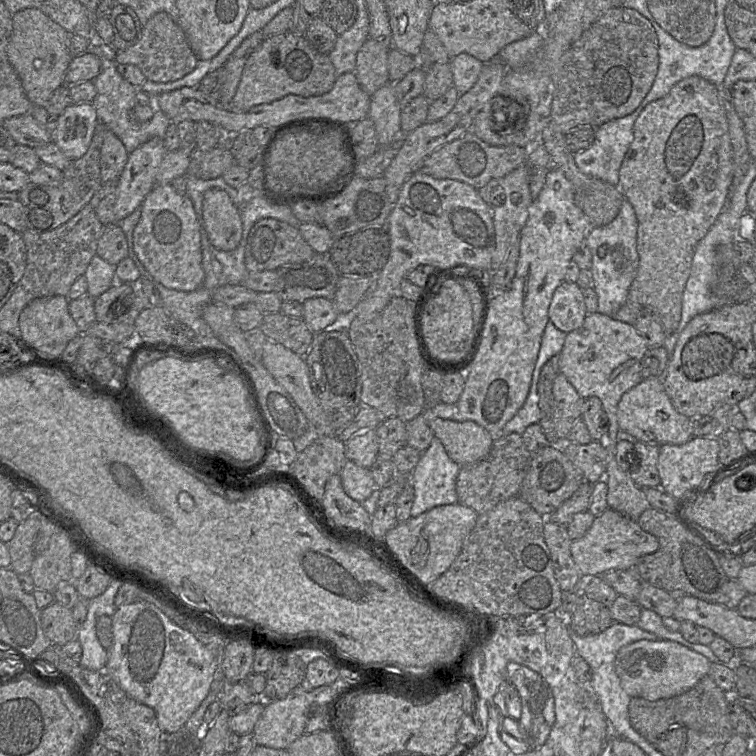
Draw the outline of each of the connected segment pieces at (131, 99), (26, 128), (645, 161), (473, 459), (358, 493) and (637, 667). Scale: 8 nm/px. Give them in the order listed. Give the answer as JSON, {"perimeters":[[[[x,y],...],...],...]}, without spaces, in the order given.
{"perimeters":[[[[101,55],[100,58],[101,71],[93,80],[96,87],[96,96],[92,101],[99,122],[109,128],[120,139],[128,153],[131,153],[153,137],[164,139],[166,130],[172,121],[162,111],[157,109],[153,117],[146,122],[133,120],[132,109],[137,104],[136,93],[138,88],[141,87],[135,87],[120,75],[113,57]]],[[[31,114],[7,118],[1,125],[17,144],[37,148],[52,142],[52,132],[41,126]]],[[[690,76],[675,84],[669,93],[653,102],[650,102],[637,117],[633,127],[633,141],[630,144],[621,167],[619,169],[618,187],[624,199],[633,206],[637,221],[637,252],[639,264],[637,274],[632,281],[628,292],[628,300],[642,307],[641,310],[650,312],[660,322],[665,332],[673,334],[680,322],[682,311],[682,297],[690,276],[692,260],[697,244],[707,234],[715,223],[719,214],[725,208],[734,186],[733,152],[728,133],[728,123],[723,105],[721,87],[716,87],[699,76]]],[[[428,406],[420,415],[431,428],[433,435],[441,441],[449,458],[460,467],[475,464],[489,454],[494,443],[494,436],[476,422],[443,420],[436,417],[432,413],[432,407]]],[[[347,460],[340,478],[345,493],[359,503],[363,503],[376,488],[370,469],[352,461]]],[[[640,640],[619,649],[615,659],[616,674],[631,698],[650,701],[673,698],[693,688],[708,675],[711,662],[703,655],[668,640]]]]}

